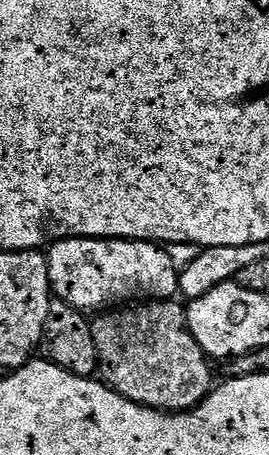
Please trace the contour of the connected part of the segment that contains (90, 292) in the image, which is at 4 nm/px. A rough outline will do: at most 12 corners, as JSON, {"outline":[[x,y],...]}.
{"outline":[[57,239],[53,296],[85,313],[168,301],[158,243]]}

